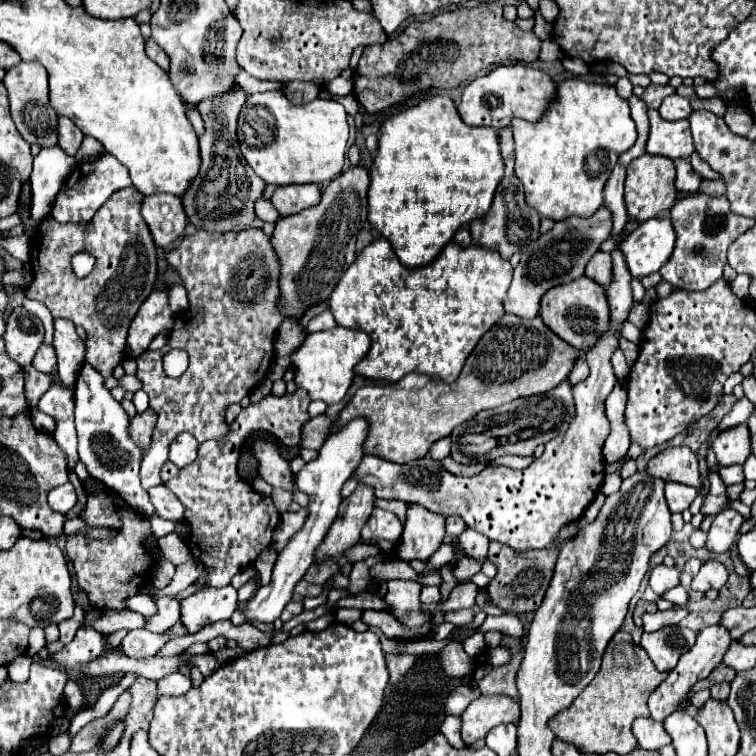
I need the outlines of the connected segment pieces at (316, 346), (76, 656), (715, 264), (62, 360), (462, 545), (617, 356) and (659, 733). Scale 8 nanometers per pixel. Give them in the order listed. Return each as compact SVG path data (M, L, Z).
M333 327L327 331L309 333L303 345L291 353L291 365L295 367L295 383L299 389L305 389L311 399L321 399L327 405L337 403L345 397L347 389L353 383L353 367L367 355L369 337L363 331Z
M83 625L79 627L75 639L69 645L65 645L63 651L55 653L55 659L63 667L77 667L81 663L95 659L99 653L103 653L103 649L105 649L103 635L95 631L91 625Z
M687 195L681 201L677 201L669 217L673 221L677 241L673 255L659 271L665 281L669 281L677 289L685 291L705 291L709 289L717 279L723 277L723 267L727 263L727 247L747 229L755 225L753 219L741 217L731 213L729 201L725 195L713 197L713 195Z
M53 319L53 347L57 353L57 373L59 381L65 385L75 383L75 373L79 373L79 365L85 363L85 345L75 333L75 325L67 319Z
M467 527L459 539L457 539L457 545L463 553L467 553L467 557L475 557L475 559L481 559L487 555L487 549L489 549L489 539L481 533L477 533L475 529Z
M617 349L617 351L613 353L611 363L613 363L613 369L615 369L615 377L617 377L619 381L623 381L623 379L629 375L629 365L627 365L621 349Z
M637 719L633 723L633 735L637 737L639 741L639 747L643 749L661 749L663 745L669 745L671 743L671 737L669 733L665 731L663 723L657 723L653 719Z

